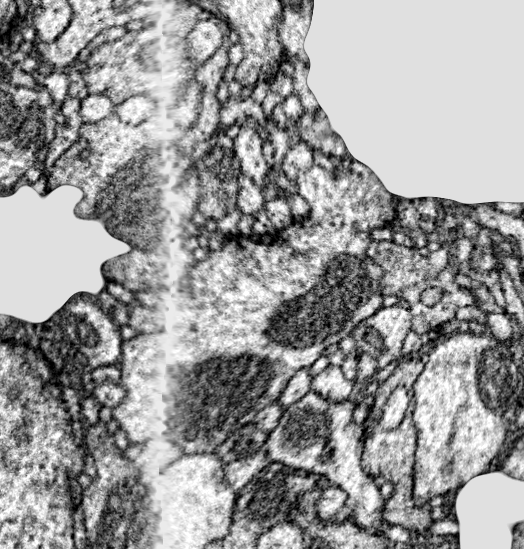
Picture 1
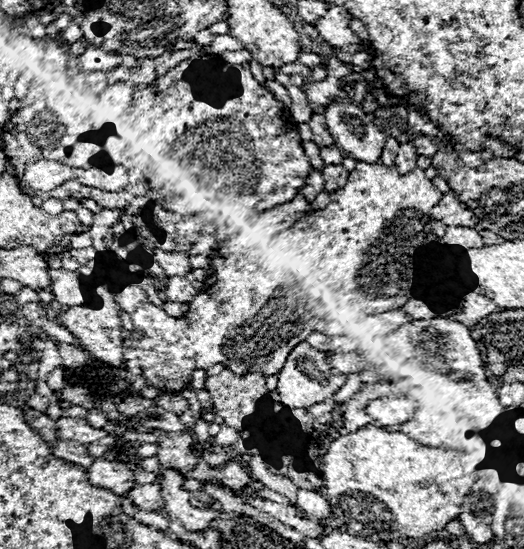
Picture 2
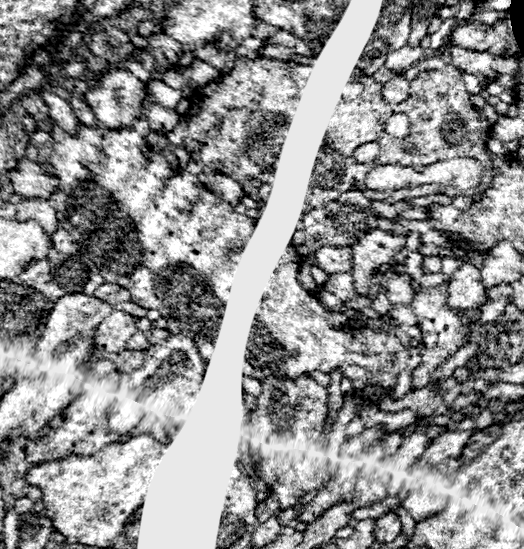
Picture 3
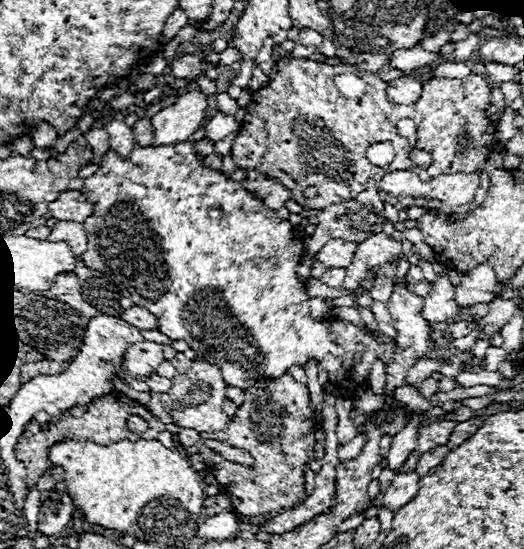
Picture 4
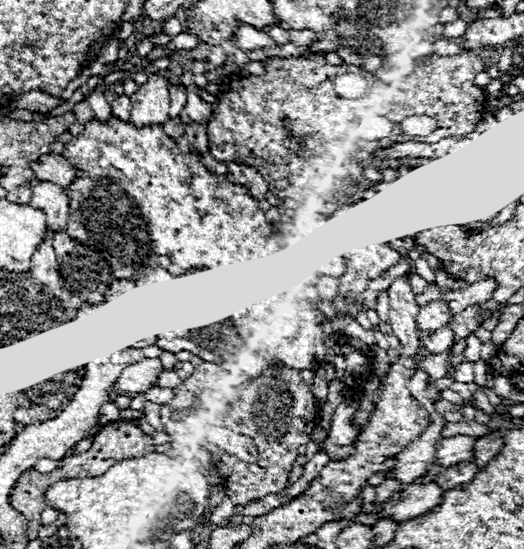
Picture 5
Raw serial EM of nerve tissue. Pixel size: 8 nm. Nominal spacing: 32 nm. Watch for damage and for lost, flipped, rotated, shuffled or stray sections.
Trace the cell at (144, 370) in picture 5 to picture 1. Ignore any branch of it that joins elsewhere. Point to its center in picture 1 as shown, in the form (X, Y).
(331, 378)

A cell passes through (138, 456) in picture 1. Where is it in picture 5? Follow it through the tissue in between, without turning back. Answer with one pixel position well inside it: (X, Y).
(53, 168)

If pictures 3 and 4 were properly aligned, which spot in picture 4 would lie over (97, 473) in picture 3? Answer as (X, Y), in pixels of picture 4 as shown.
(114, 462)

